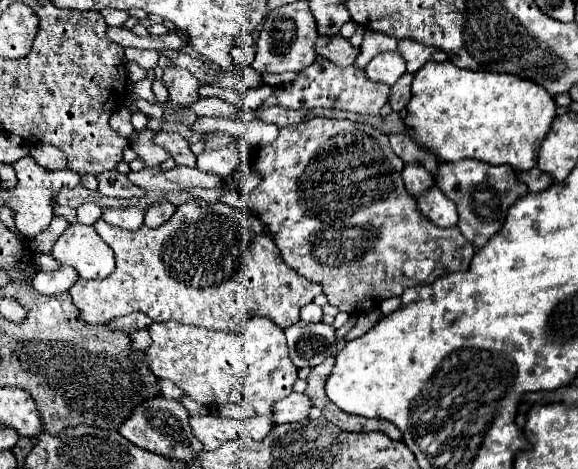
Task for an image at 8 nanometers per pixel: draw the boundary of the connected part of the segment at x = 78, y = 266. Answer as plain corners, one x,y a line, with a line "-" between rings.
70,224
50,252
56,260
72,266
80,278
106,278
114,270
114,252
98,236
94,226

